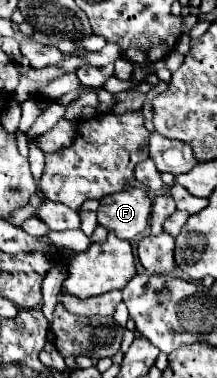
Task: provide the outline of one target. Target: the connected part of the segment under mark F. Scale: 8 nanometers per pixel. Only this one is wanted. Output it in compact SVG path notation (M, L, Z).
M133 187L121 193L105 195L97 209L97 221L105 229L113 231L119 239L135 239L145 231L149 213L149 195Z

